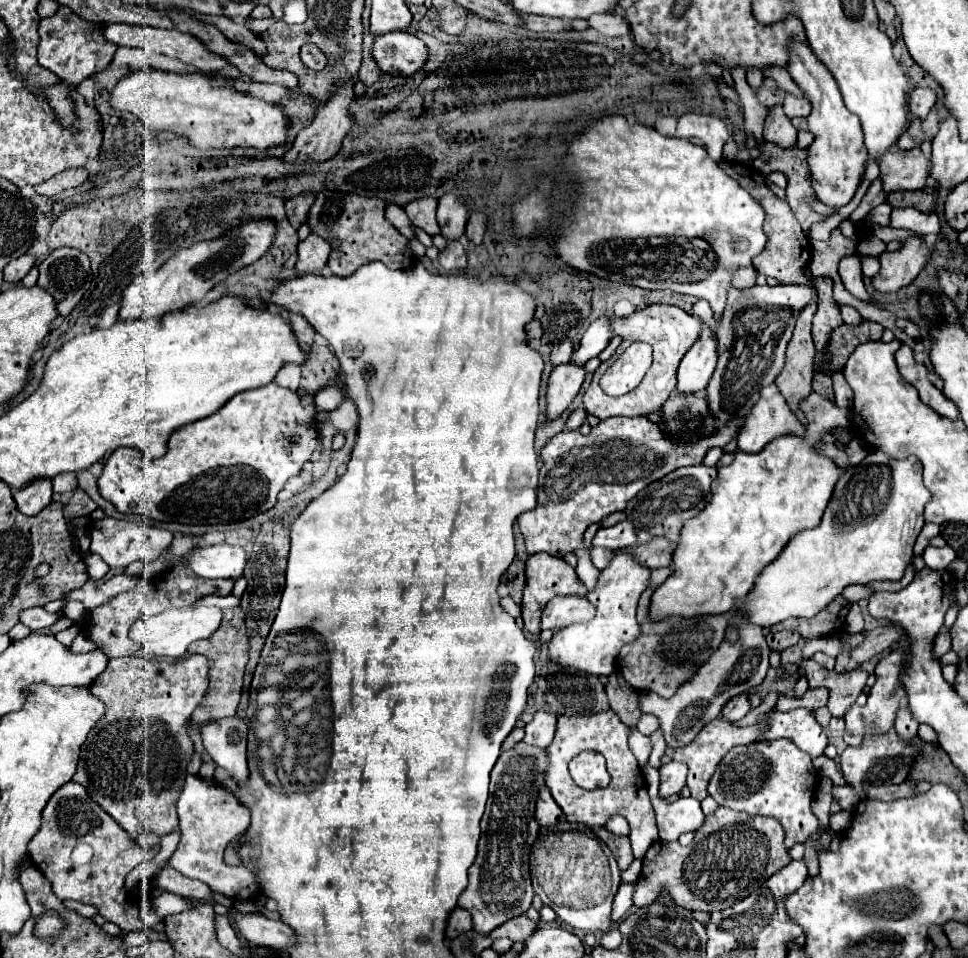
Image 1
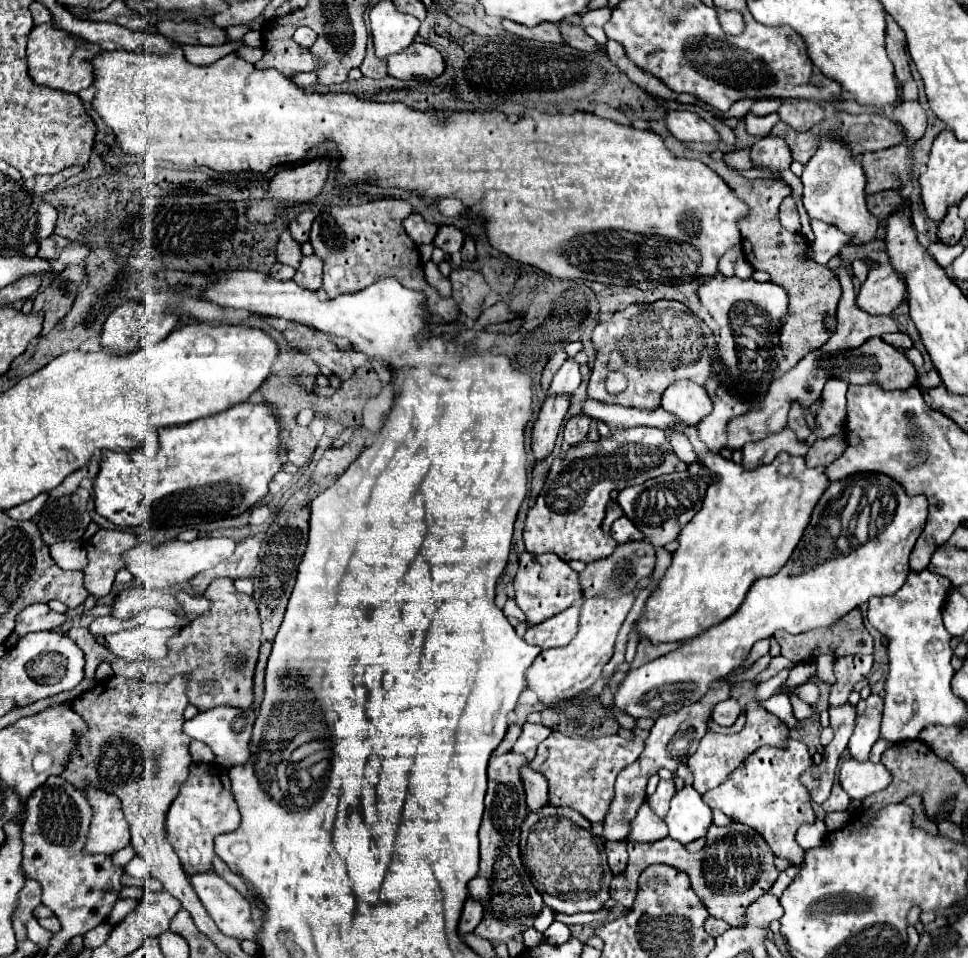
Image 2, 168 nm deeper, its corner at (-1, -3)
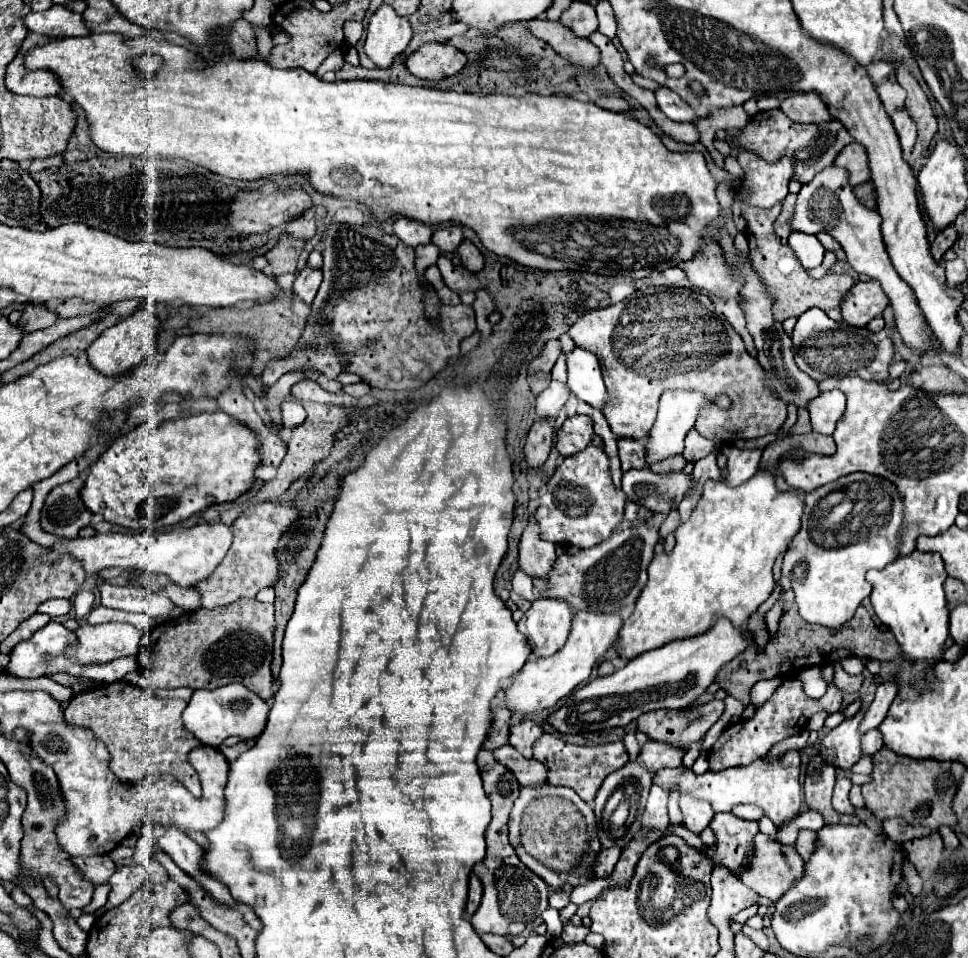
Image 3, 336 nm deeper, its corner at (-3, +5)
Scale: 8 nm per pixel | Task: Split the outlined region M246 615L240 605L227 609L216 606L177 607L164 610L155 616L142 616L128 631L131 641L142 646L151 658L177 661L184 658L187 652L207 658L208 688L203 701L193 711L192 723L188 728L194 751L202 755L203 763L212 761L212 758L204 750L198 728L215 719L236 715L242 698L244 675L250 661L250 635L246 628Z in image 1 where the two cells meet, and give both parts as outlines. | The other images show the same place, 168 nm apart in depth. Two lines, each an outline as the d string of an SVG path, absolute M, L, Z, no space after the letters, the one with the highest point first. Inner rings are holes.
M236 605L232 608L222 609L222 622L218 630L210 638L198 640L188 649L192 655L203 655L209 662L208 688L203 696L203 701L195 708L192 714L192 723L188 728L189 736L194 745L194 751L202 755L203 763L212 761L209 753L204 750L198 728L204 723L215 719L236 715L240 699L246 667L250 661L250 635L246 628L246 615L243 607Z
M216 606L177 607L160 612L155 616L142 616L128 631L128 637L142 646L151 658L167 658L177 661L185 657L188 649L198 640L210 638L222 622L222 609Z

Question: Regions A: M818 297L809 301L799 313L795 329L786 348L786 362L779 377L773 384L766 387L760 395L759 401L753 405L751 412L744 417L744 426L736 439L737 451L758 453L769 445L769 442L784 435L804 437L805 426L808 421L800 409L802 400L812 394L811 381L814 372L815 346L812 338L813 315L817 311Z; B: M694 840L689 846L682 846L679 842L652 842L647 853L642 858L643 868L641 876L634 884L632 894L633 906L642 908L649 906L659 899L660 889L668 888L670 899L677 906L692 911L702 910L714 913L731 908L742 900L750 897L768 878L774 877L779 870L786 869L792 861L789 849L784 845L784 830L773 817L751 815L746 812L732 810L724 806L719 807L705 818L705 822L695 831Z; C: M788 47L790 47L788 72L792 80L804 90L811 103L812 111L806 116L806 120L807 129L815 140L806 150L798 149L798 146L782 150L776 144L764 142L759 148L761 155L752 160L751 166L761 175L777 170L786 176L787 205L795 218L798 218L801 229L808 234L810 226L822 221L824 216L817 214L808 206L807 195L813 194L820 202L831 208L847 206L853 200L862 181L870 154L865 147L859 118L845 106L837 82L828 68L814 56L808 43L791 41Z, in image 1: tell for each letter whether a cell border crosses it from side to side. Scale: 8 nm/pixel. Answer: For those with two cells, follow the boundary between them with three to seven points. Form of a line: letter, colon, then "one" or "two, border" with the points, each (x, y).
A: two, border (774, 382), (790, 410), (804, 426)
B: one
C: two, border (806, 150), (805, 161), (811, 193)

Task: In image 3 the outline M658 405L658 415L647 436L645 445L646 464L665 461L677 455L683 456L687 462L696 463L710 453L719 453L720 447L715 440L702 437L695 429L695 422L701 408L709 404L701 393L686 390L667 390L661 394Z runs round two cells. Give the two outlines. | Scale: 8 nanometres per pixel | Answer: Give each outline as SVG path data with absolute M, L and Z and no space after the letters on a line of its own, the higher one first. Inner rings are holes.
M667 390L661 394L658 405L658 415L647 436L648 444L645 445L646 464L665 461L677 455L682 456L685 448L685 438L689 431L695 428L701 408L709 404L701 393L686 390Z
M695 428L691 429L685 438L685 448L682 453L687 462L696 463L700 459L707 457L710 453L719 453L720 447L715 444L715 440L702 437Z

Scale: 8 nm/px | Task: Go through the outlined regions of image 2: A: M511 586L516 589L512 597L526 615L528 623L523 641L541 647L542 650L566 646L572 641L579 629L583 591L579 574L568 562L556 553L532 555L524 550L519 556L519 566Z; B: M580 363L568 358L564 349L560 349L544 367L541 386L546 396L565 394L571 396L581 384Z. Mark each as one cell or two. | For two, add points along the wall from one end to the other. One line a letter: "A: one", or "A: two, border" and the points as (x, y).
A: two, border (579, 605), (573, 604), (541, 622), (528, 625)
B: two, border (569, 358), (555, 372), (546, 391)

